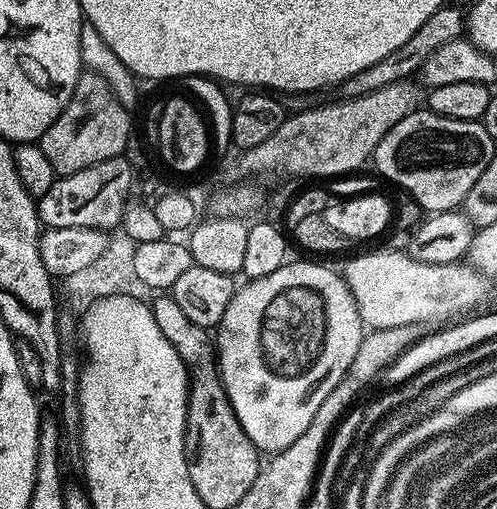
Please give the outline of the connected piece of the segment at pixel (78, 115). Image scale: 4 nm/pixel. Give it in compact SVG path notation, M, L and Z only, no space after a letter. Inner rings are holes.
M82 72L59 119L55 119L55 123L51 123L41 136L39 144L43 155L47 155L58 177L83 171L83 167L95 167L95 163L103 163L103 159L122 156L129 145L129 117L130 110L116 98L102 75Z

